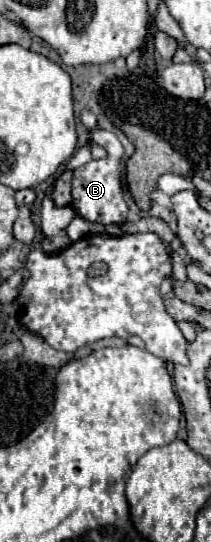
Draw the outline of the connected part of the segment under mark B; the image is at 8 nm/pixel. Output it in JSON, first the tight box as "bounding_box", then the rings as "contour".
{"bounding_box":[71,129,129,225],"contour":[[[93,129],[91,131],[91,141],[101,145],[107,155],[103,159],[93,159],[89,161],[87,165],[79,167],[73,171],[73,181],[71,181],[71,207],[75,209],[77,217],[83,217],[87,221],[93,221],[93,223],[103,223],[103,225],[109,225],[109,223],[125,223],[125,217],[129,213],[129,207],[127,207],[127,201],[125,201],[125,191],[123,191],[123,185],[121,185],[121,165],[123,165],[123,147],[119,143],[119,139],[115,137],[115,133],[111,131],[105,131],[105,129]]]}

